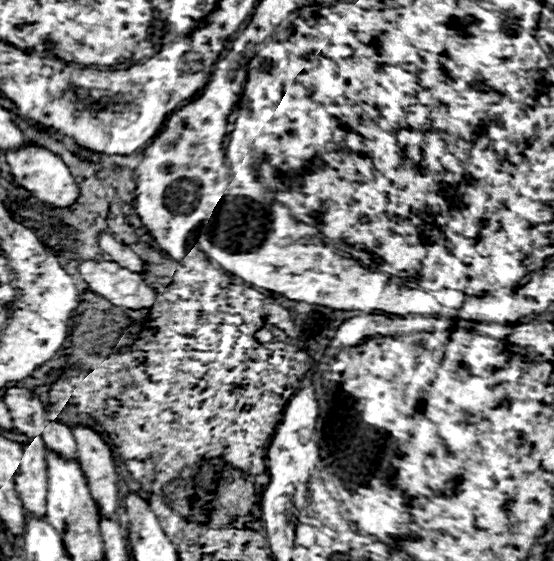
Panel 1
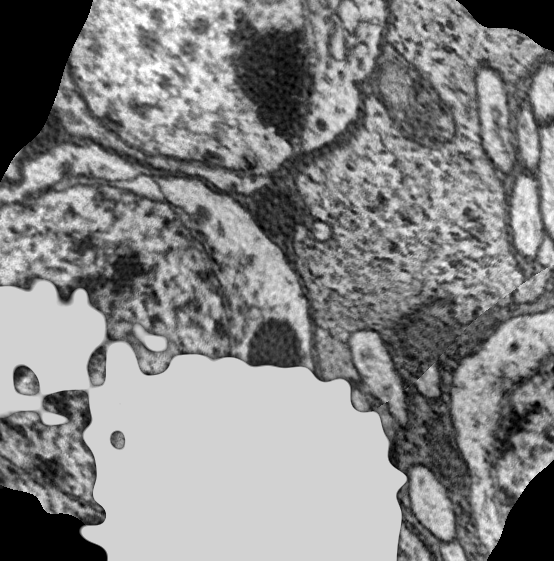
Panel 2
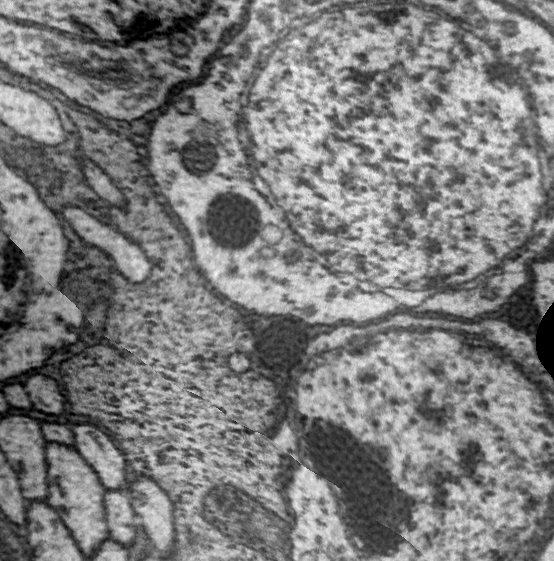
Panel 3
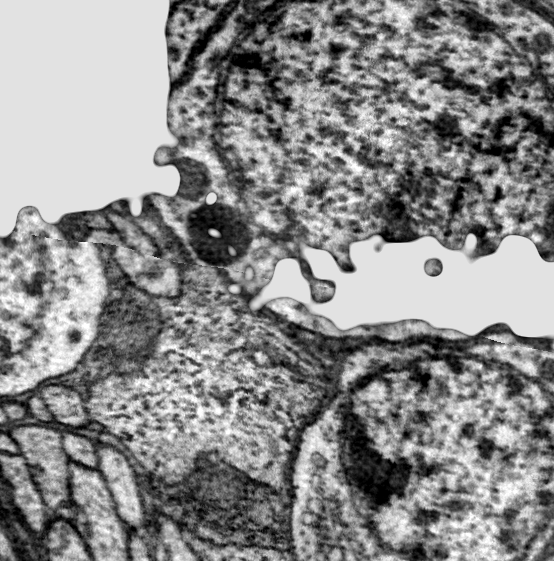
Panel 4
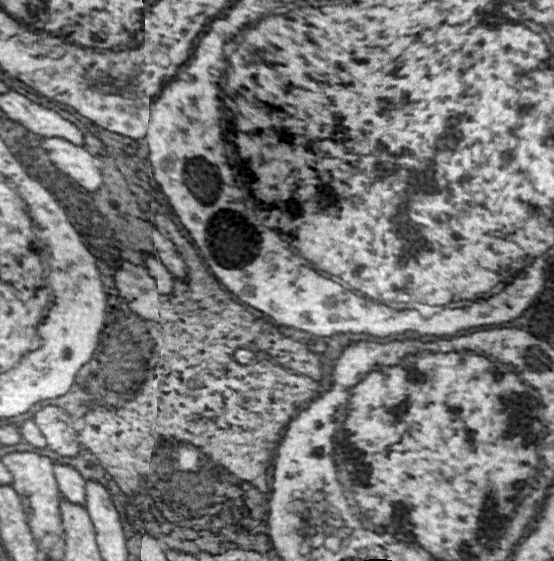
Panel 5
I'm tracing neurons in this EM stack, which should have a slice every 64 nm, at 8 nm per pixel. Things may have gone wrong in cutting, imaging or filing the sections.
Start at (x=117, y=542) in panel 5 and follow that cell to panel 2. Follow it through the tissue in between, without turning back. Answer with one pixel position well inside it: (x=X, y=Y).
(x=527, y=229)

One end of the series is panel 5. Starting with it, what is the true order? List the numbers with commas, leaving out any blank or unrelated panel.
5, 4, 1, 2, 3

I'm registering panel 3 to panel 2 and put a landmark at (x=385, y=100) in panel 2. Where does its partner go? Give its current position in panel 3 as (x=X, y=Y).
(x=271, y=514)

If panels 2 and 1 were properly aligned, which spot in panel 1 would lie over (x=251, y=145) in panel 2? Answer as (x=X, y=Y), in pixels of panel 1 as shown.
(x=355, y=366)

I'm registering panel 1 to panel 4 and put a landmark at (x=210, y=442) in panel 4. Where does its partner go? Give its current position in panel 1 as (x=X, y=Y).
(x=200, y=428)

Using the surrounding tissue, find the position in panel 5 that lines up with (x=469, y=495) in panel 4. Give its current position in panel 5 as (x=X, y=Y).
(x=449, y=481)

